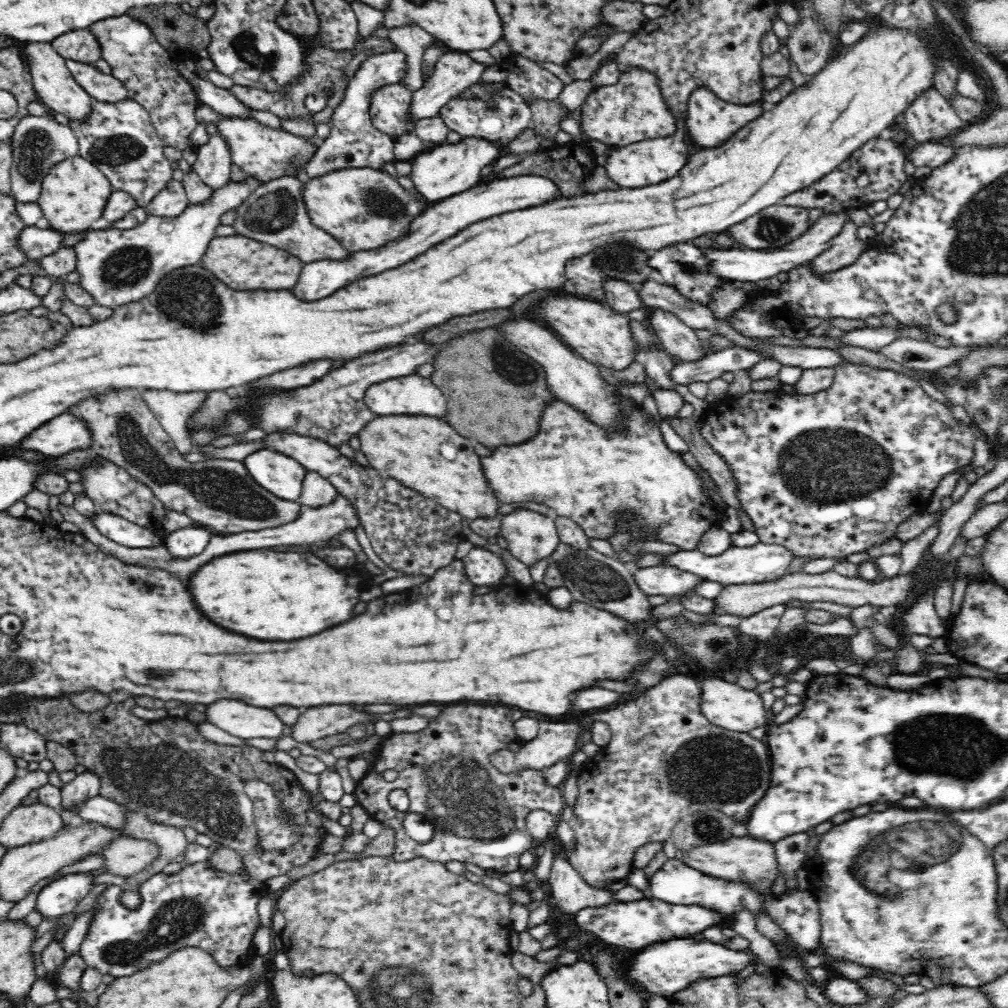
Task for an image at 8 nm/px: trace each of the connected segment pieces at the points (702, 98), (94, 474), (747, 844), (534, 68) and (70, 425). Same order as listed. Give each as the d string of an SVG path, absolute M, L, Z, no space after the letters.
M697 87L688 100L686 126L696 144L700 144L703 148L720 146L734 132L740 130L740 128L746 126L749 122L752 122L756 117L759 117L764 109L766 109L766 106L760 103L749 103L749 105L737 107L714 95L710 89Z
M96 459L96 462L86 460L76 471L80 473L80 483L84 492L94 501L94 508L98 513L107 512L117 514L138 526L163 533L162 520L169 512L148 487L136 481L124 469L105 459Z
M748 836L730 838L679 852L676 859L680 859L684 865L688 865L688 867L692 867L706 875L751 884L758 892L771 890L774 878L779 872L779 864L777 863L773 844L755 840Z
M513 54L504 62L503 68L507 72L508 87L524 100L556 100L563 92L564 83L559 77L522 55Z
M66 412L34 430L22 440L21 448L61 457L73 450L88 451L92 444L91 434L86 421Z

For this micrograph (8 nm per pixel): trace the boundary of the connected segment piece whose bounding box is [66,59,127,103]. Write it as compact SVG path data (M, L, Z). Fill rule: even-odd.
M68 59L67 67L75 82L98 102L115 103L127 98L124 84L111 74L104 74L94 64Z

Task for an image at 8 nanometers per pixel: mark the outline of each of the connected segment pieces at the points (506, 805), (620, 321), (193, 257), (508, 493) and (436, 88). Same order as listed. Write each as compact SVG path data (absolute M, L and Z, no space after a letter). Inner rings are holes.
M460 704L444 705L438 716L428 718L426 728L413 733L390 733L383 737L371 762L370 770L357 780L355 795L357 805L362 807L370 819L378 821L383 831L388 827L396 831L392 861L406 862L413 858L425 858L434 862L456 860L475 864L483 869L496 870L501 873L514 872L519 869L518 858L532 848L535 840L527 830L525 821L532 810L544 810L559 818L566 807L562 787L550 786L543 778L543 771L522 770L518 774L501 774L490 762L490 756L497 750L507 748L516 750L524 741L514 731L511 717L512 707L506 705ZM395 770L398 779L385 782L383 772ZM396 789L405 790L410 799L408 814L420 814L430 818L434 825L434 835L425 844L408 837L402 827L403 815L389 804L389 795Z
M575 294L569 296L548 296L533 305L534 316L546 324L556 336L579 357L612 370L624 370L637 360L634 341L630 333L631 320L626 314Z
M249 176L243 181L231 181L222 188L212 191L202 202L190 203L180 216L157 217L148 215L140 226L130 230L108 229L86 231L76 242L75 270L80 280L78 284L94 299L94 305L112 310L140 302L148 298L158 283L173 270L194 266L201 262L208 245L216 238L216 227L220 217L238 208L264 182L262 178Z
M622 398L619 401L623 416L628 419L628 434L611 434L603 430L568 403L549 403L542 414L540 430L532 440L518 446L500 446L482 460L488 486L496 492L498 504L545 504L551 508L553 516L571 518L589 538L608 538L616 530L616 512L633 510L637 514L635 526L657 530L657 540L660 542L678 544L683 551L696 549L702 534L708 528L721 524L722 513L704 493L698 474L684 464L681 454L666 447L659 426L646 422L640 406L630 405Z
M444 53L435 64L433 75L425 81L423 86L412 93L412 102L408 108L408 123L416 124L417 120L436 117L439 110L454 97L460 96L470 86L481 80L481 74L490 64L476 61L468 53Z

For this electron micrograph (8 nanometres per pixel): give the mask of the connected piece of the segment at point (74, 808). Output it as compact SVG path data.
M85 770L83 774L76 776L72 782L64 784L61 789L61 806L58 810L70 811L70 813L76 813L80 816L80 812L77 812L79 808L90 798L96 798L100 788L99 777Z

